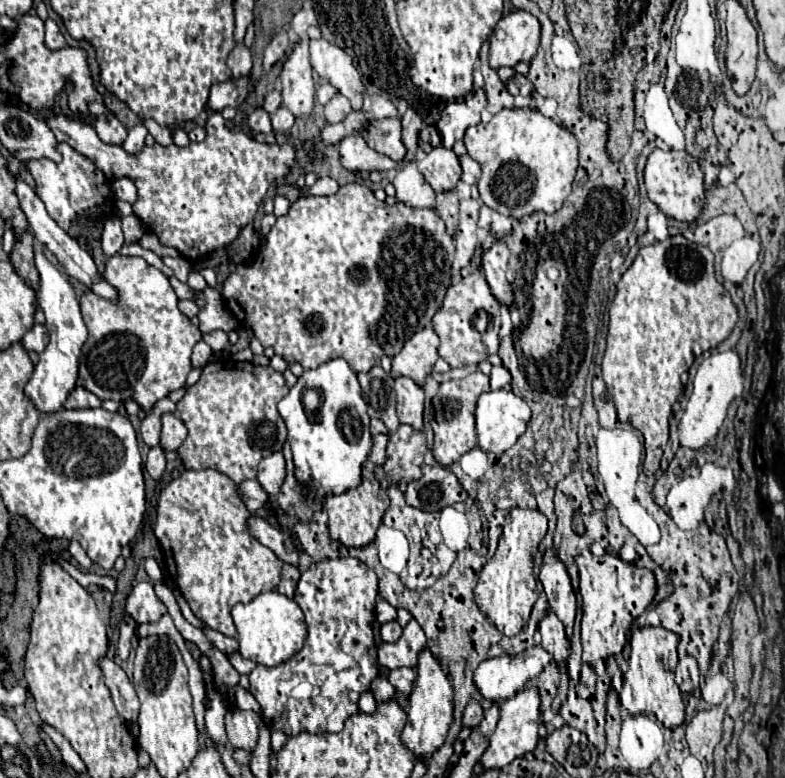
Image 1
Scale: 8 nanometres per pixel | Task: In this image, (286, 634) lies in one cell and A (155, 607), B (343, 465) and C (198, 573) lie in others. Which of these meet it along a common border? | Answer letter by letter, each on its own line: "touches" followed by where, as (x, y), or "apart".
A: apart
B: apart
C: touches (256, 596)

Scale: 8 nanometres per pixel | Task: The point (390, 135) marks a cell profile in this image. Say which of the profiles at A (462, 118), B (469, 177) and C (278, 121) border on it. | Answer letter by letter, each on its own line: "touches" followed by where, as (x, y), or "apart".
A: apart
B: apart
C: apart

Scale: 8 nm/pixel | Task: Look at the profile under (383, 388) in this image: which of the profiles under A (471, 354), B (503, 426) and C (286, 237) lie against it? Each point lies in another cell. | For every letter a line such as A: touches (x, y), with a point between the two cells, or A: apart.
A: apart
B: apart
C: touches (368, 370)

